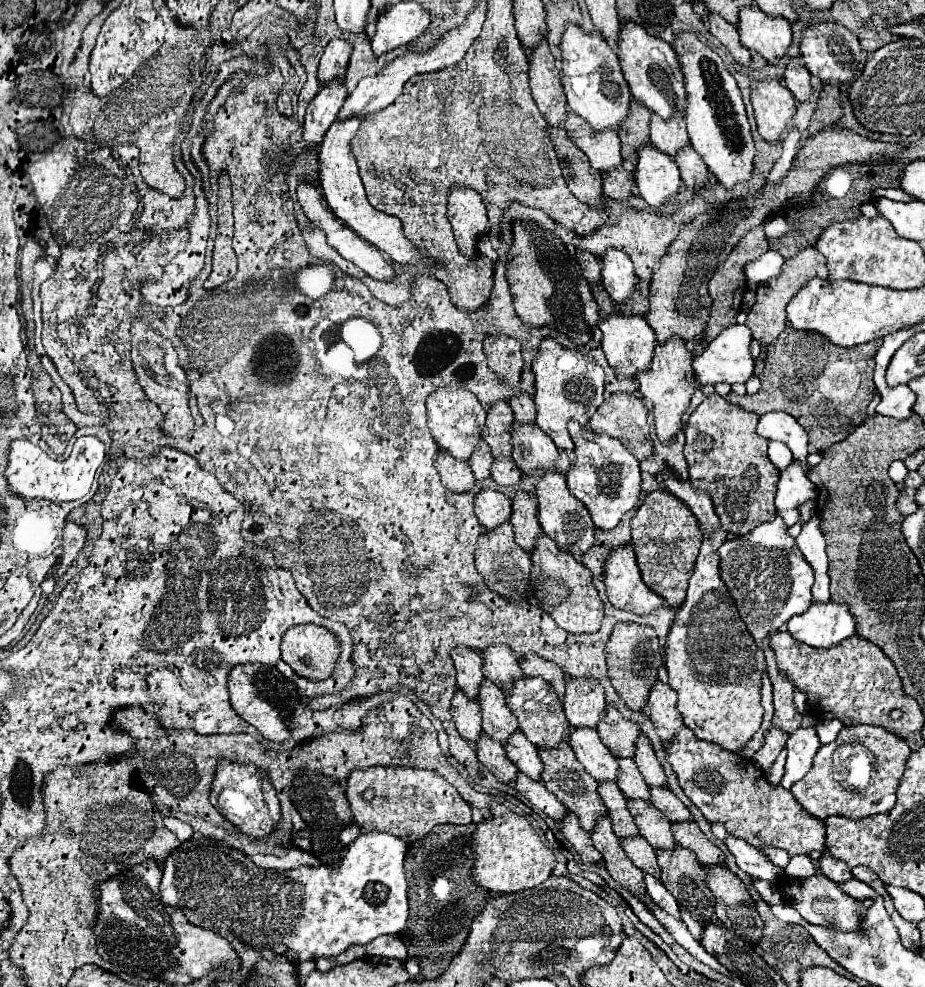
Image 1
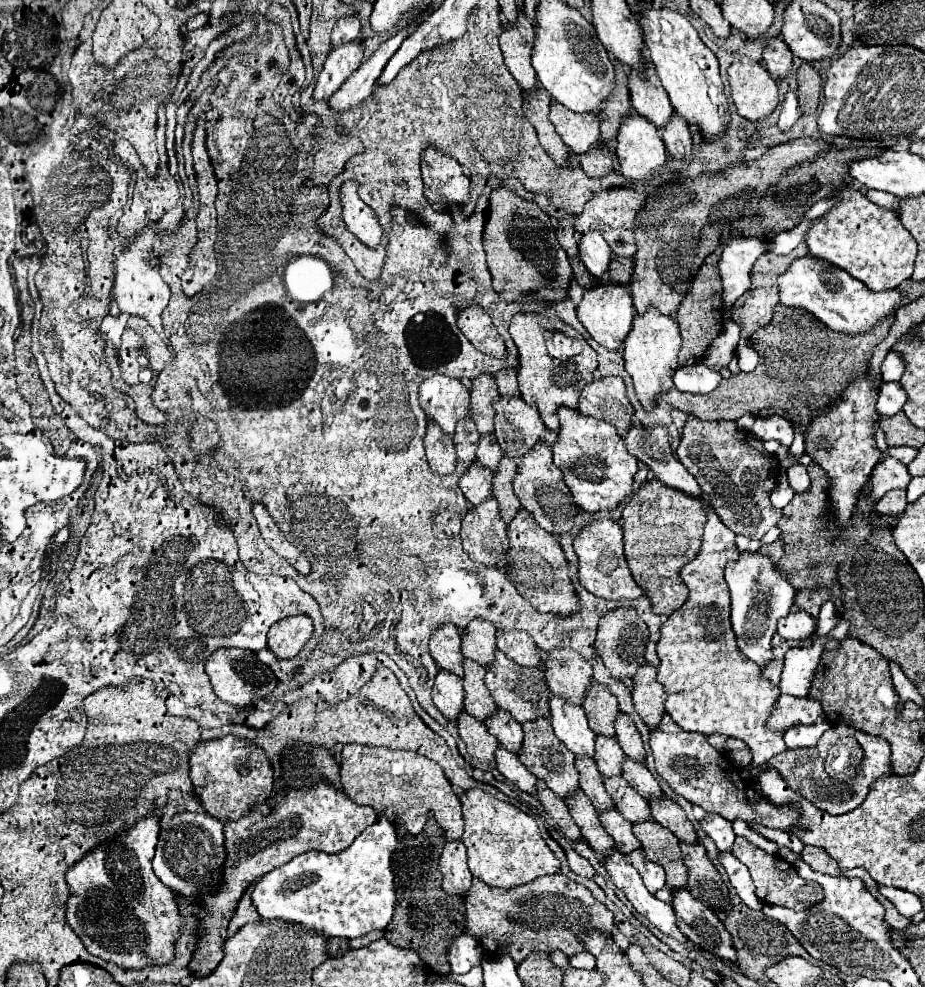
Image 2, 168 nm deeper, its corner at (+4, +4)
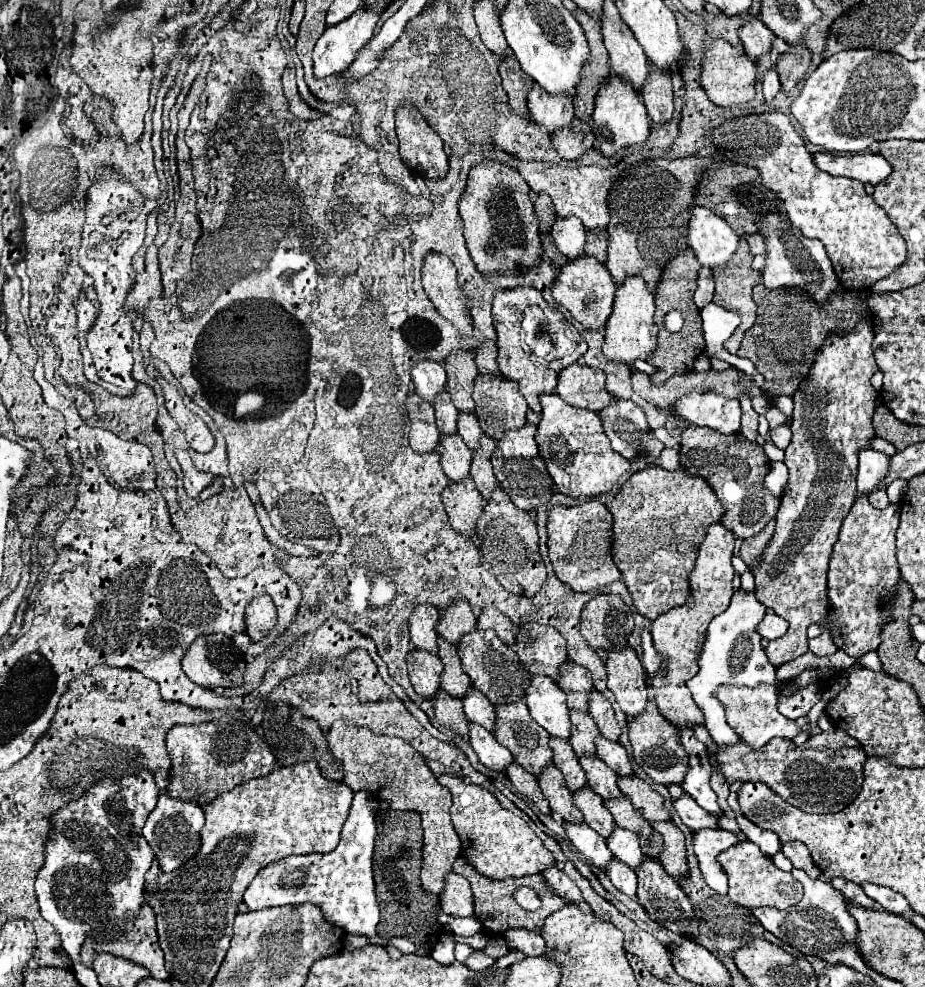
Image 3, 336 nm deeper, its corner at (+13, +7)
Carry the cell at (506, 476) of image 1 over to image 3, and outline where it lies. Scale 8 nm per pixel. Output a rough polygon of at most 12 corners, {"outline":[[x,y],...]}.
{"outline":[[473,413],[457,415],[457,433],[467,447],[479,447],[481,427]]}

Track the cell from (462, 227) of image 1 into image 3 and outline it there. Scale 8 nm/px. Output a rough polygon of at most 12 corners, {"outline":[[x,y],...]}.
{"outline":[[417,107],[395,109],[399,153],[413,173],[445,177],[443,141]]}

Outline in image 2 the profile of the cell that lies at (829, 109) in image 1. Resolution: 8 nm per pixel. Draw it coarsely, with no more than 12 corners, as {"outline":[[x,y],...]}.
{"outline":[[812,64],[798,68],[802,114],[816,114],[822,78]]}

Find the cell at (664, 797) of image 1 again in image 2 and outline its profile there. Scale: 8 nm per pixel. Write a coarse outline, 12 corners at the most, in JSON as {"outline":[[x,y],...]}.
{"outline":[[626,758],[622,776],[646,800],[664,798],[642,762]]}

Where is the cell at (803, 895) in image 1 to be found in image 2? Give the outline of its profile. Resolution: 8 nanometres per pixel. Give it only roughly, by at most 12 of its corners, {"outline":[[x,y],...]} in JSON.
{"outline":[[744,838],[732,854],[748,866],[766,904],[796,912],[822,902],[822,886],[804,880],[780,856]]}

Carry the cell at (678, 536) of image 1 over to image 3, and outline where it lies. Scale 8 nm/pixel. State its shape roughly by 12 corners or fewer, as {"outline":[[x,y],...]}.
{"outline":[[647,465],[609,503],[613,559],[655,621],[723,505],[677,467]]}

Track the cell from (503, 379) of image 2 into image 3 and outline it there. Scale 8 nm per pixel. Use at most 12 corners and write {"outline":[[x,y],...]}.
{"outline":[[483,341],[475,349],[479,373],[499,375],[495,341]]}

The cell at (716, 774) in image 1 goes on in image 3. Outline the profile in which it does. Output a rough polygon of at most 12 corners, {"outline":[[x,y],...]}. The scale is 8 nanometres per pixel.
{"outline":[[649,703],[627,719],[633,759],[655,783],[685,779],[677,733]]}

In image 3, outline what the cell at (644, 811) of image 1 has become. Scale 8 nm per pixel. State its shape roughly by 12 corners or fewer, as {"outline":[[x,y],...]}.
{"outline":[[595,755],[579,757],[587,785],[603,799],[621,797],[617,775]]}

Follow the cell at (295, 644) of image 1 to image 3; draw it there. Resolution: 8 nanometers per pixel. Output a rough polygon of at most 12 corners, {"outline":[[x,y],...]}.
{"outline":[[257,595],[245,609],[245,633],[261,641],[277,623],[269,595]]}

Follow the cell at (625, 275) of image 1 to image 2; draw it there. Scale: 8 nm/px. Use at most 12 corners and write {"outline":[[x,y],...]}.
{"outline":[[602,234],[578,238],[580,260],[600,280],[610,270],[612,250]]}

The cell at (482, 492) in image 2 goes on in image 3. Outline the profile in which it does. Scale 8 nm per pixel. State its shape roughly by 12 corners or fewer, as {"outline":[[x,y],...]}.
{"outline":[[459,435],[439,439],[441,467],[449,479],[469,475],[471,449]]}

